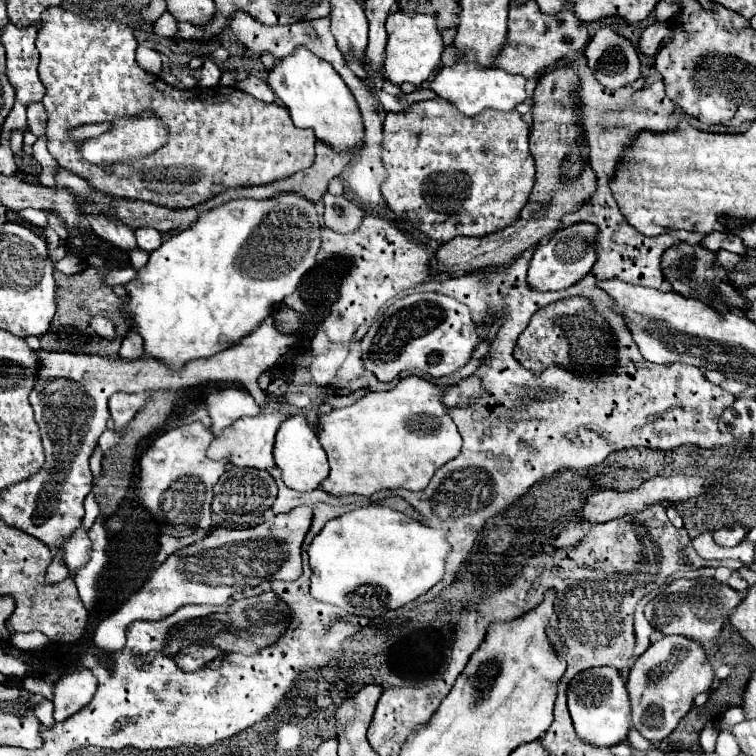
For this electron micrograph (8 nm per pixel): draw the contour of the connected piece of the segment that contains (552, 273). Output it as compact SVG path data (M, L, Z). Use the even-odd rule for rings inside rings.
M576 223L566 229L560 229L554 233L554 237L540 243L540 247L534 251L534 257L530 261L528 269L528 287L534 291L560 291L570 285L574 285L578 279L590 273L596 253L594 253L594 237L596 227L590 223Z

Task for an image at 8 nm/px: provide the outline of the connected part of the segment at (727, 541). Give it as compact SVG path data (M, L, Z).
M734 525L734 527L722 527L714 533L714 541L718 545L724 545L724 547L734 547L738 543L744 541L748 529L742 527L742 525Z

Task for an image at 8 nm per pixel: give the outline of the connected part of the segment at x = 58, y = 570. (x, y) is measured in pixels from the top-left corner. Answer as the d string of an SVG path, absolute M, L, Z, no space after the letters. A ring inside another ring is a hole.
M54 555L50 567L48 567L48 573L46 573L46 581L50 583L58 583L62 579L70 577L70 571L66 571L66 565L64 565L64 559L62 555Z

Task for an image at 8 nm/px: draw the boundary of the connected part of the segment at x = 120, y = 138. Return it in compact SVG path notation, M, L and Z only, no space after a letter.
M120 117L120 119L114 121L114 127L110 131L102 133L96 139L88 139L80 147L80 151L82 151L82 157L90 163L110 165L110 163L116 163L116 161L122 161L122 159L150 155L158 147L162 147L166 143L166 139L168 139L166 125L158 117L134 117L134 119L132 117Z

